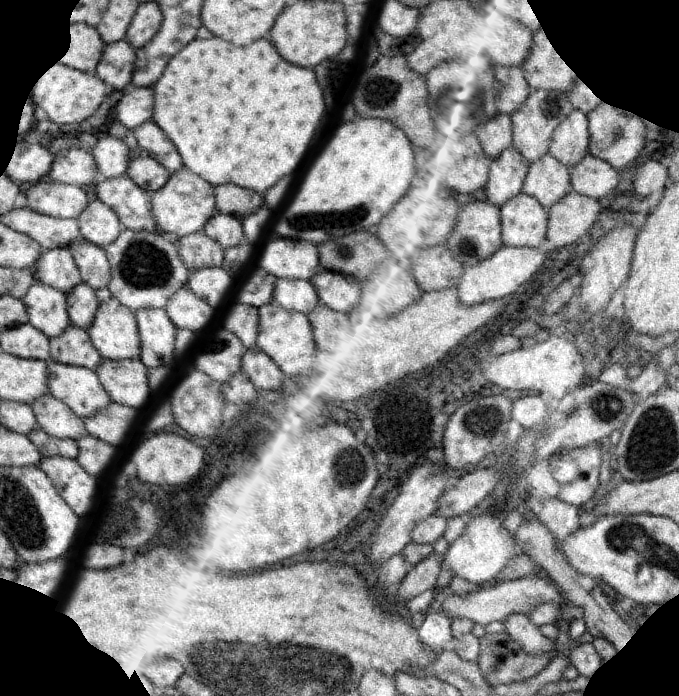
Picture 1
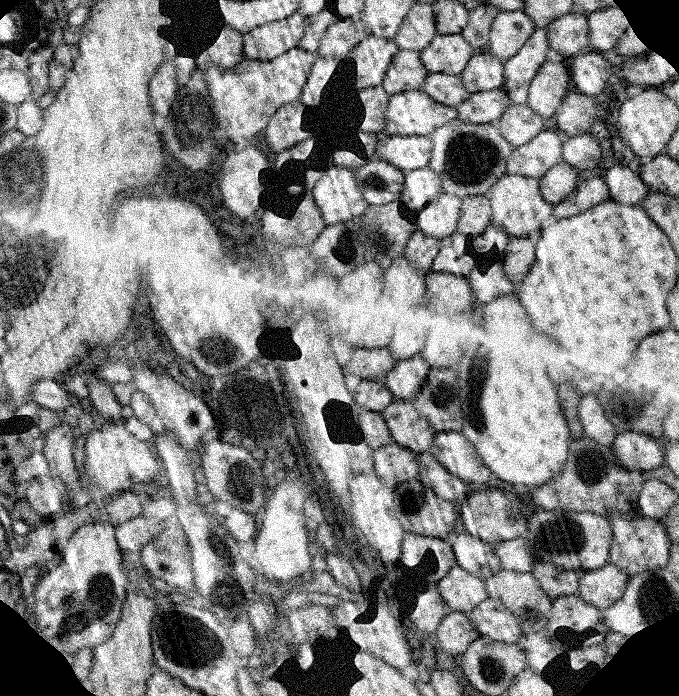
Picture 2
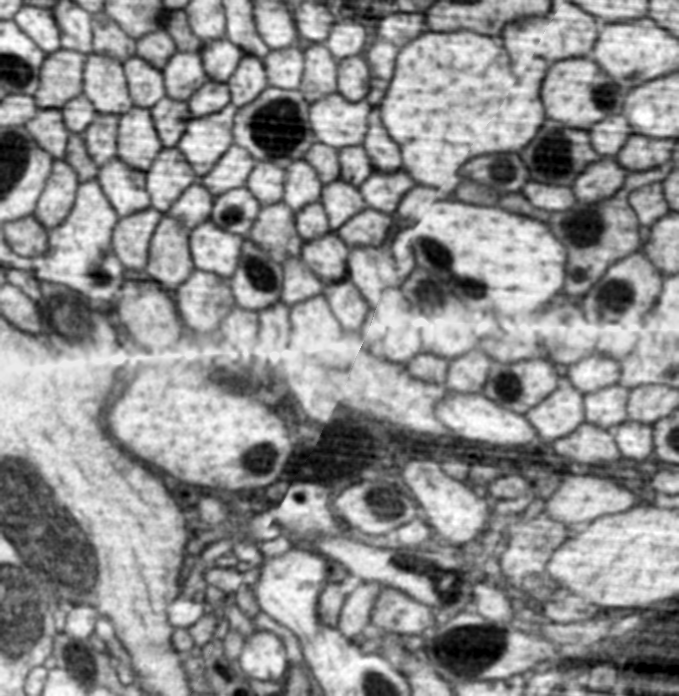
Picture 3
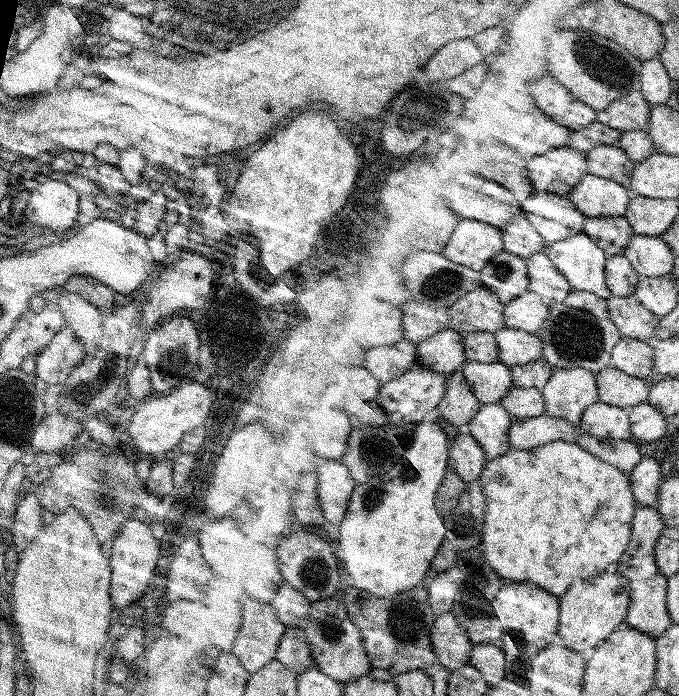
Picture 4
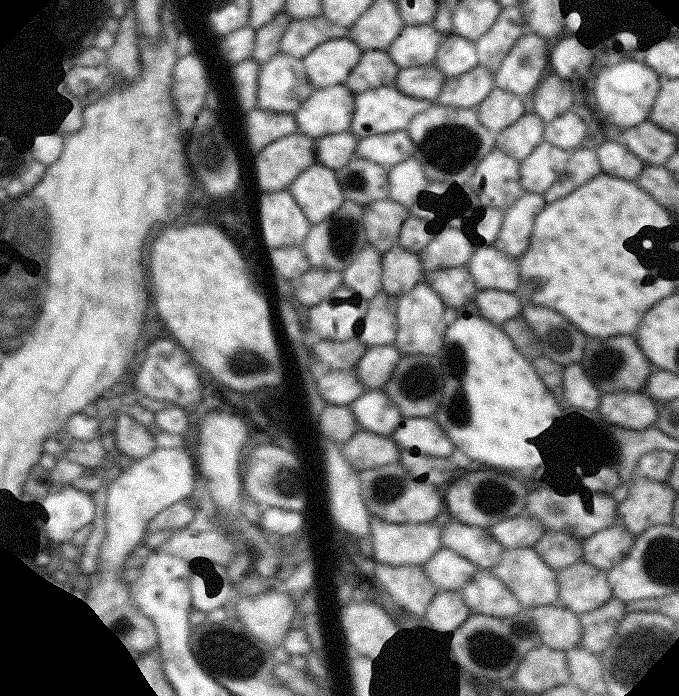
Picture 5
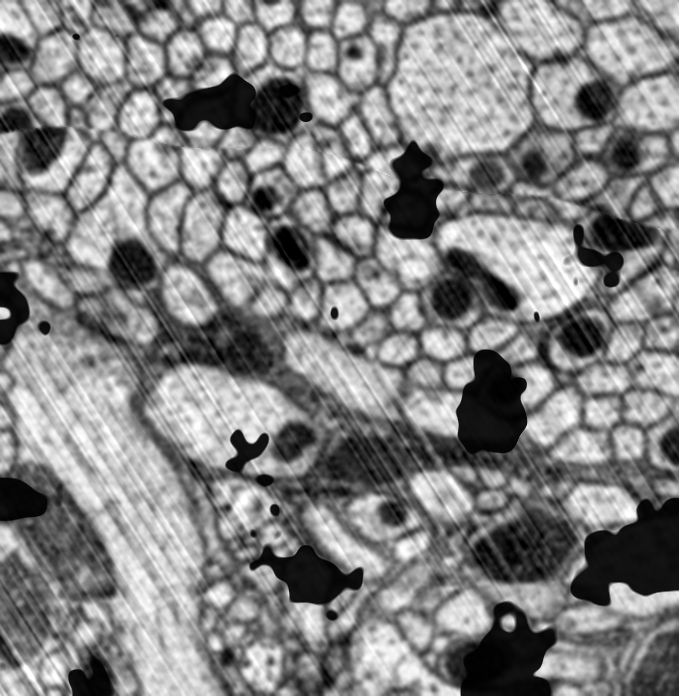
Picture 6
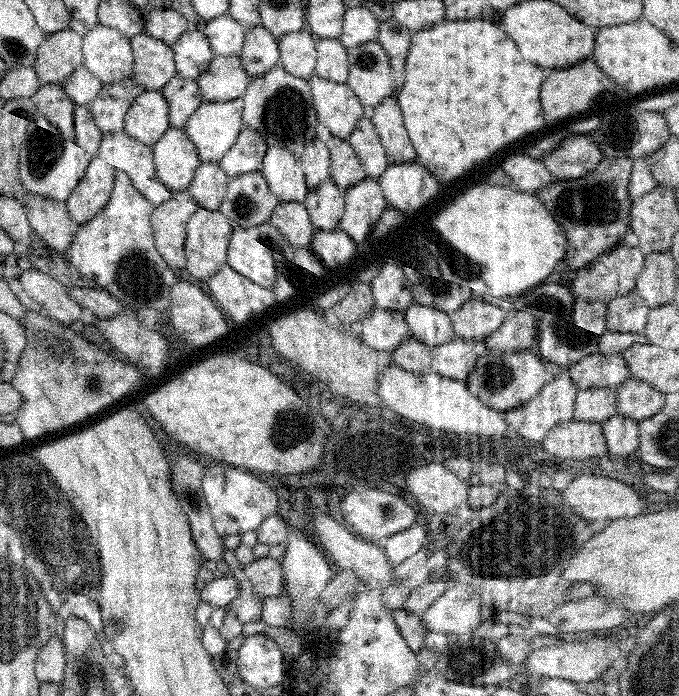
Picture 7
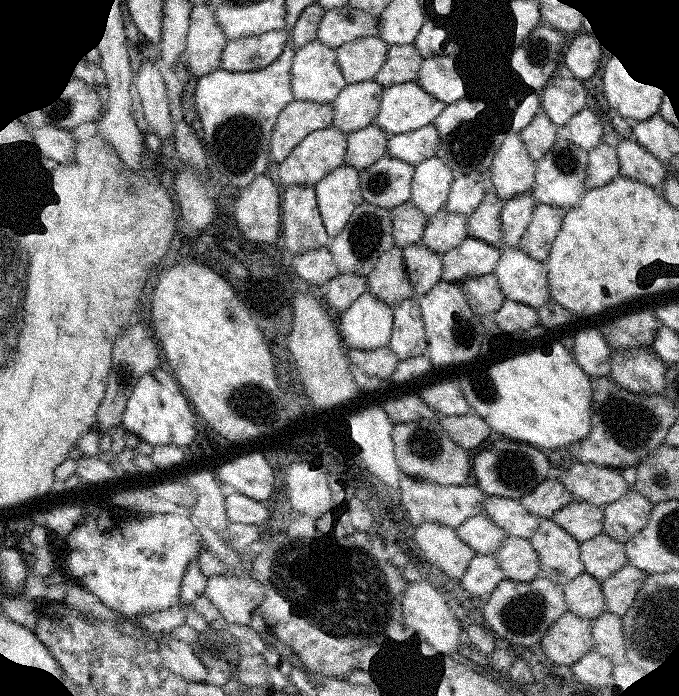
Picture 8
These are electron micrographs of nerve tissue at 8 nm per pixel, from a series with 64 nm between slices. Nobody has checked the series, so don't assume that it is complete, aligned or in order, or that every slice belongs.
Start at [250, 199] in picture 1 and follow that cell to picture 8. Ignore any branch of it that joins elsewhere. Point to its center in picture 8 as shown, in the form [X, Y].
[536, 242]

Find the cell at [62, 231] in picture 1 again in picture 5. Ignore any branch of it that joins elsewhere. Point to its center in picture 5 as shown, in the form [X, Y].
[491, 48]

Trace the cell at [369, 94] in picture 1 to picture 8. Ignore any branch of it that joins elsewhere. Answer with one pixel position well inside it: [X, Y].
[624, 429]

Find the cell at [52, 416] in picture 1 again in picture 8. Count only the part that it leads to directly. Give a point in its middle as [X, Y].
[348, 23]

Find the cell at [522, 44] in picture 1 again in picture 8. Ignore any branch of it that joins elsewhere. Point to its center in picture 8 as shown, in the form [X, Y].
[623, 518]

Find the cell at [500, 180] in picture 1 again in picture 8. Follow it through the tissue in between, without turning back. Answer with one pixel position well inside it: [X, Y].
[508, 515]

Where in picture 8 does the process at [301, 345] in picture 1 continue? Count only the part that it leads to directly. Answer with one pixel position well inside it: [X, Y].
[368, 323]

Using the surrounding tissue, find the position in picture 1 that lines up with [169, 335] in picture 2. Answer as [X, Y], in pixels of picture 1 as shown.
[350, 516]

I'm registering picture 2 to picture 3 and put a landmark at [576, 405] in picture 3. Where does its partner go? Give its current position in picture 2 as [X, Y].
[445, 563]

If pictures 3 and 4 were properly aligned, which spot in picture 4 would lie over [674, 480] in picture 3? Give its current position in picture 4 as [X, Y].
[130, 648]

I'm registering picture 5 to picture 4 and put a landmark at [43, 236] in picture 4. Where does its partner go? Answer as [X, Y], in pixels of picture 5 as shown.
[86, 538]

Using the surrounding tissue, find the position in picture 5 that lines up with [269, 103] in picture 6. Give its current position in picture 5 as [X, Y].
[448, 138]

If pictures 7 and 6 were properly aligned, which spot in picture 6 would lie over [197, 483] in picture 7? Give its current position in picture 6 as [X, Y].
[205, 491]

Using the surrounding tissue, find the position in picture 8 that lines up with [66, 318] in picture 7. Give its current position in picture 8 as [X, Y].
[152, 129]

